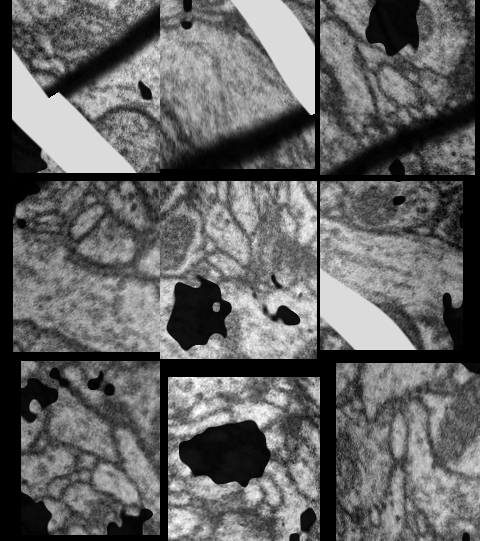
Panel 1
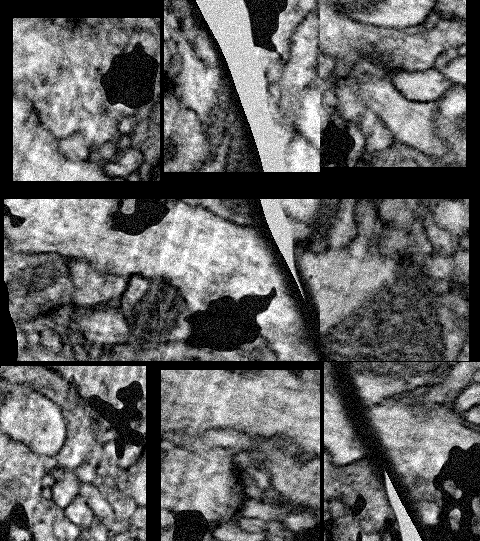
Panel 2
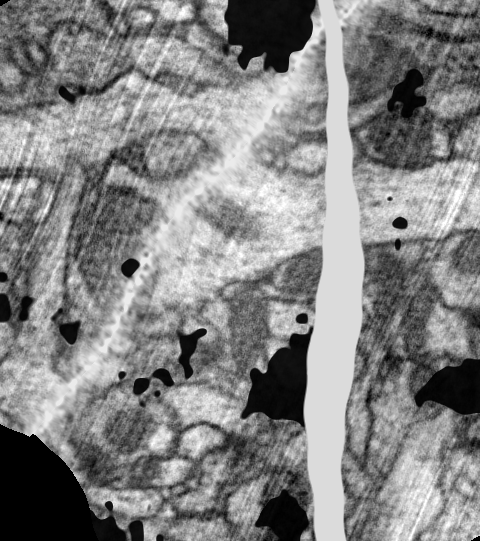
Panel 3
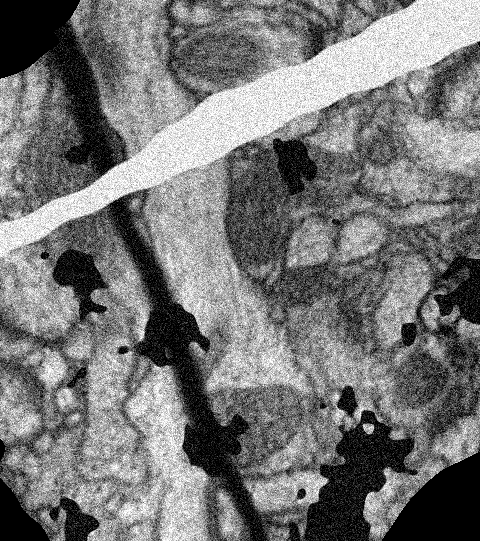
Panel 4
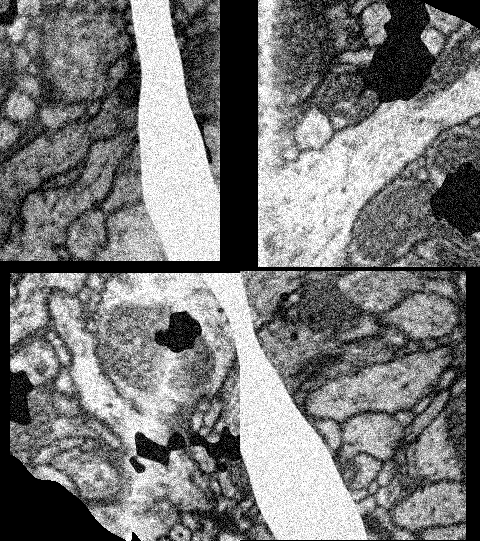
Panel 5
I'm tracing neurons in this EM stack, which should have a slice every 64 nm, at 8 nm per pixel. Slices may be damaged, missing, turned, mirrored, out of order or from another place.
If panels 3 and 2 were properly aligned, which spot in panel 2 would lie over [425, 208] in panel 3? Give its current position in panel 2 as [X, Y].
[178, 235]

